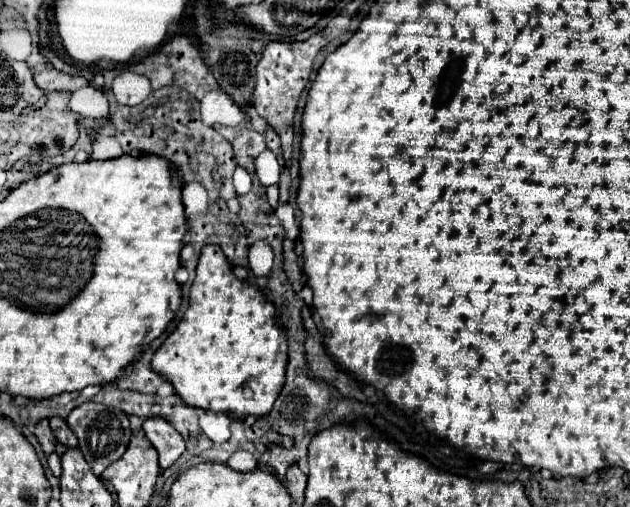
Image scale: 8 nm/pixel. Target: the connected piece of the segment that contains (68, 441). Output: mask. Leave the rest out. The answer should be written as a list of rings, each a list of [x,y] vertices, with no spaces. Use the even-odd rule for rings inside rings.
[[[55,415],[55,417],[49,419],[49,423],[51,423],[51,429],[53,429],[55,437],[57,437],[65,447],[77,447],[77,437],[75,437],[75,433],[69,429],[69,425],[67,425],[65,419],[61,419],[61,417]]]

